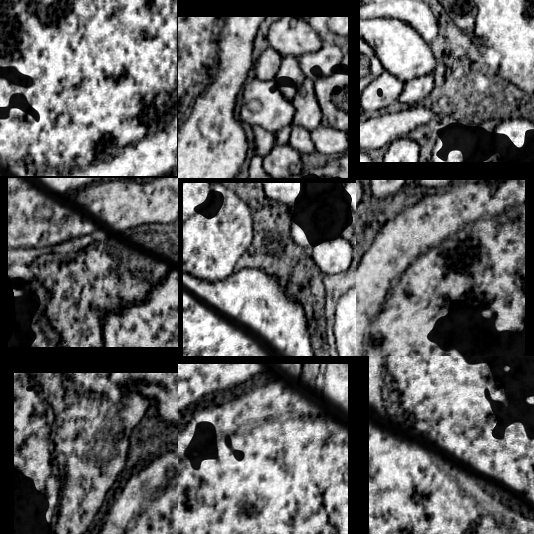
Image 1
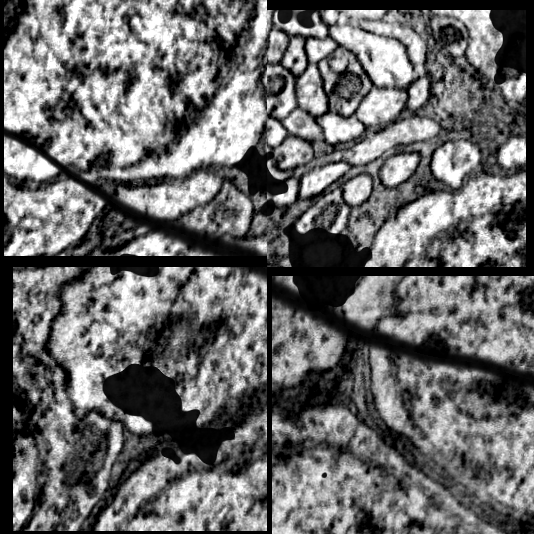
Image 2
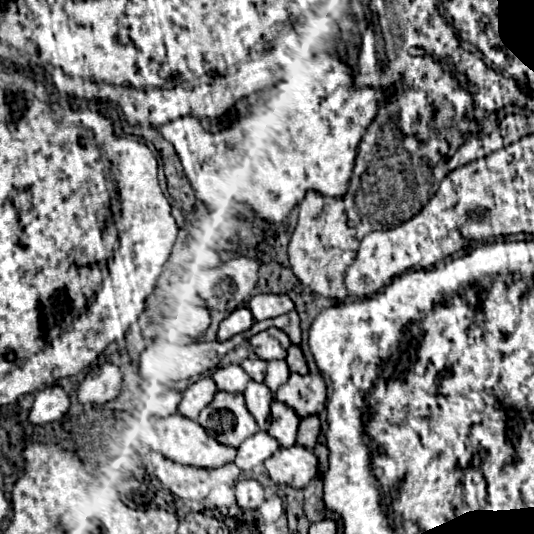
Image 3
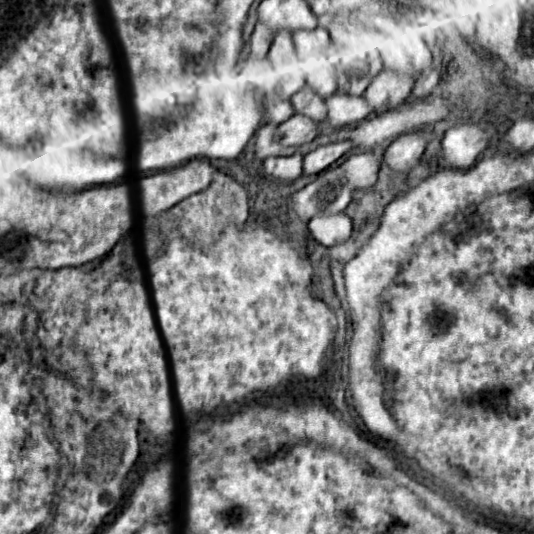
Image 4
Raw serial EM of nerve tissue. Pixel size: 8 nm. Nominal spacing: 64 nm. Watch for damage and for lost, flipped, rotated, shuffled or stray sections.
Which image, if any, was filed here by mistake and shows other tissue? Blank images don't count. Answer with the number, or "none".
none

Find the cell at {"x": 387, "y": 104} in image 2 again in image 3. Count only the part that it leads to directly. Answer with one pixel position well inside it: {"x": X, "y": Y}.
{"x": 197, "y": 396}

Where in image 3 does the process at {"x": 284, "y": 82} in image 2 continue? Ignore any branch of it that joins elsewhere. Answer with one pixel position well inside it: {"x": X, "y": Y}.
{"x": 305, "y": 394}

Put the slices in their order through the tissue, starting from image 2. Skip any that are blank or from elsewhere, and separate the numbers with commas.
2, 4, 1, 3

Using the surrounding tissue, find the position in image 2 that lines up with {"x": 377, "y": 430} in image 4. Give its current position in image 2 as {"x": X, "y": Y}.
{"x": 393, "y": 424}

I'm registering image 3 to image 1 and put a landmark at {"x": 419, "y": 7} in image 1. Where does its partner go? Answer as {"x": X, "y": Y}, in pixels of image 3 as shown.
{"x": 180, "y": 492}

